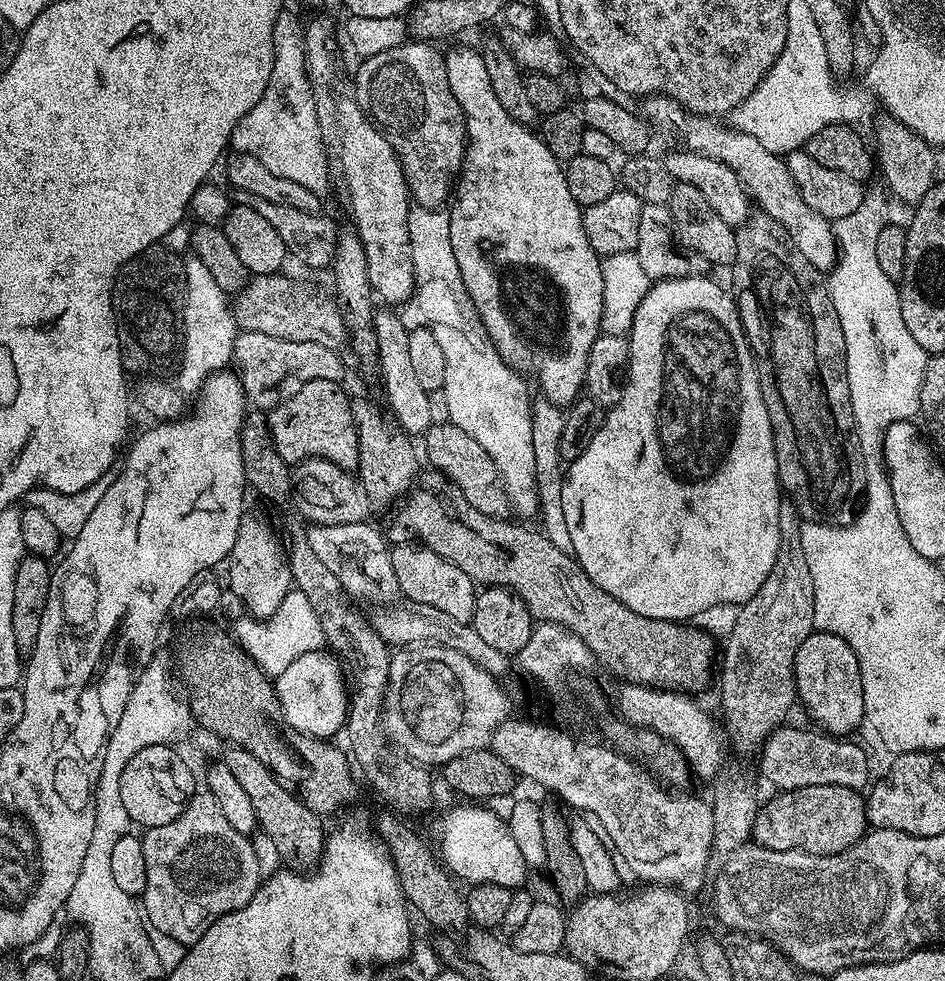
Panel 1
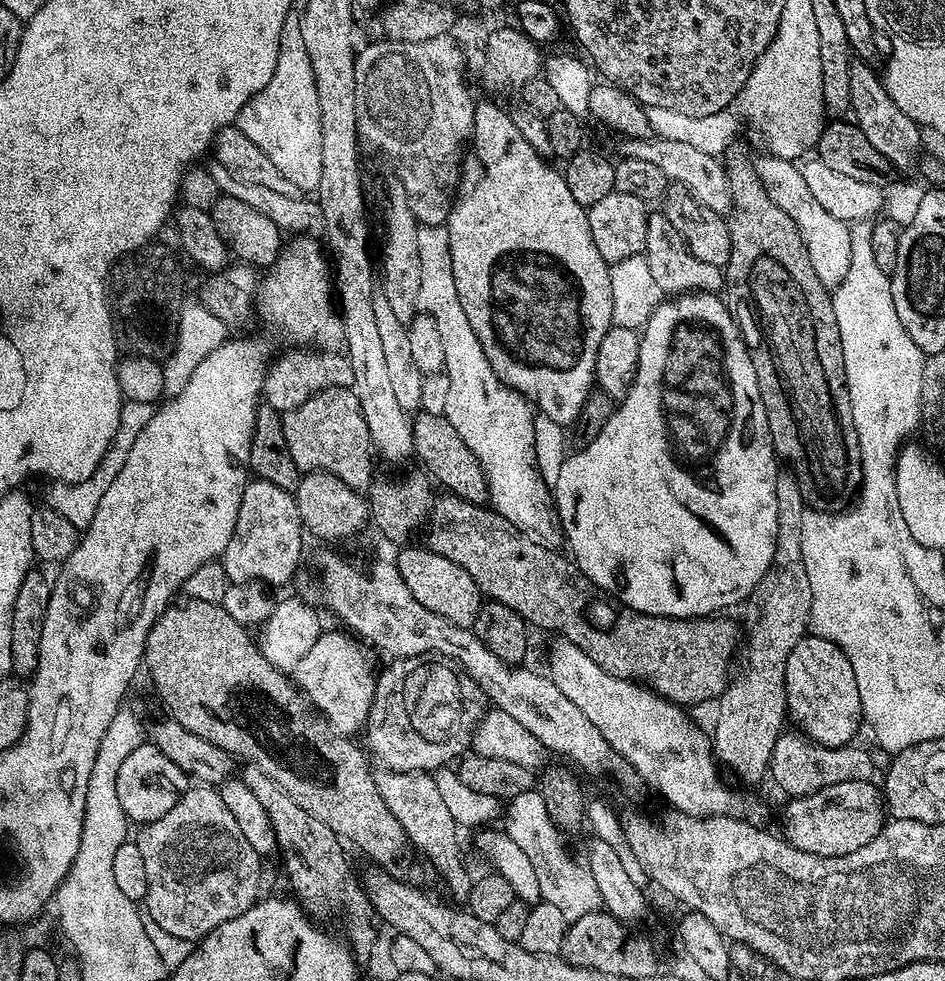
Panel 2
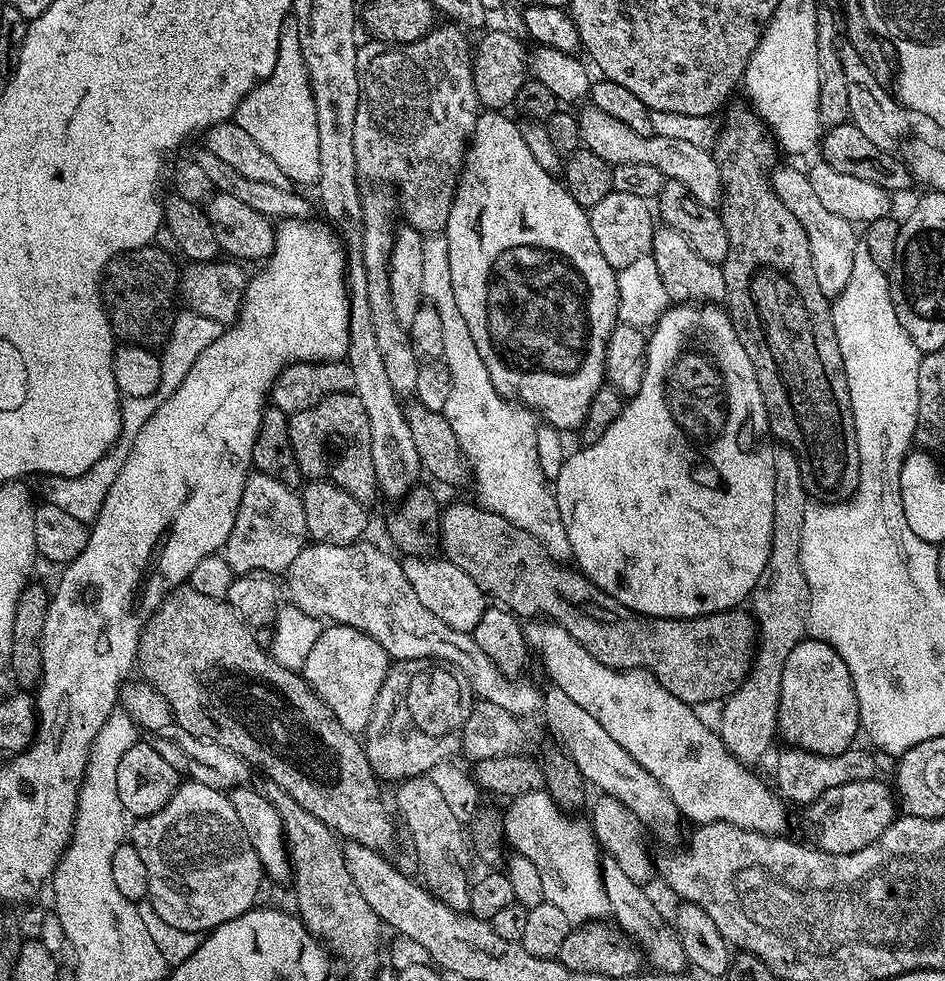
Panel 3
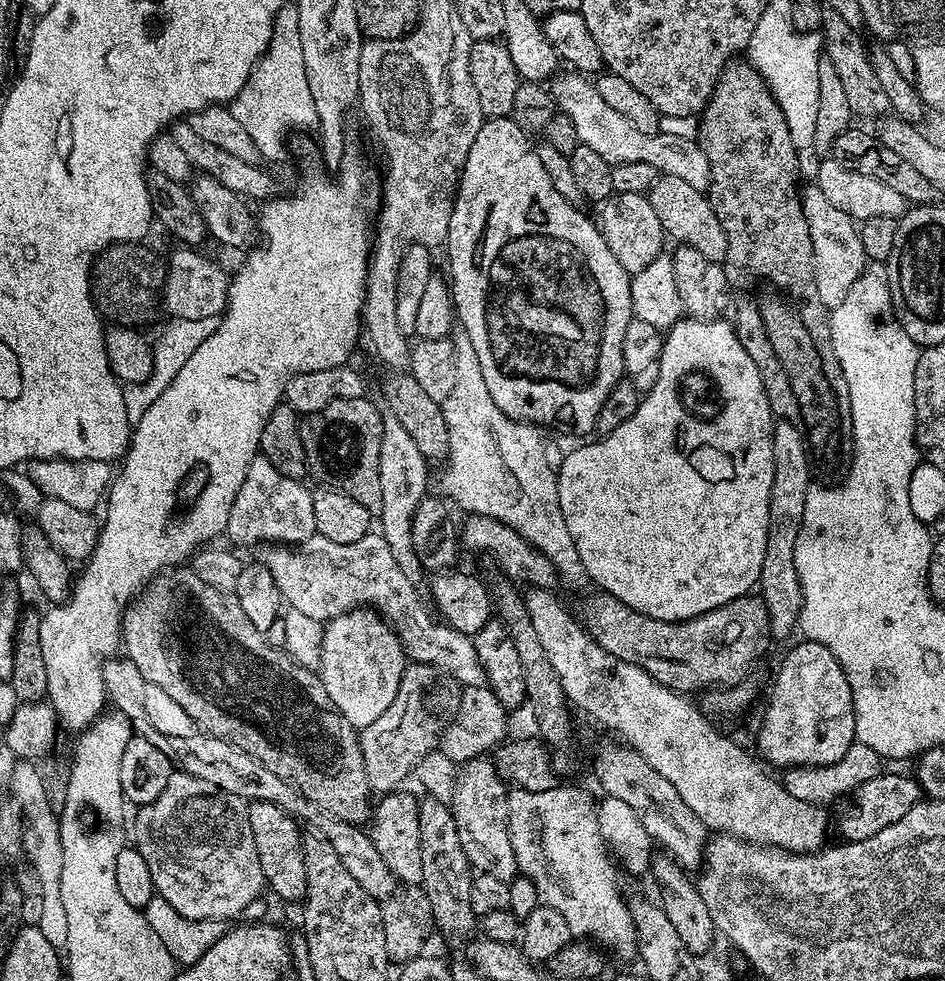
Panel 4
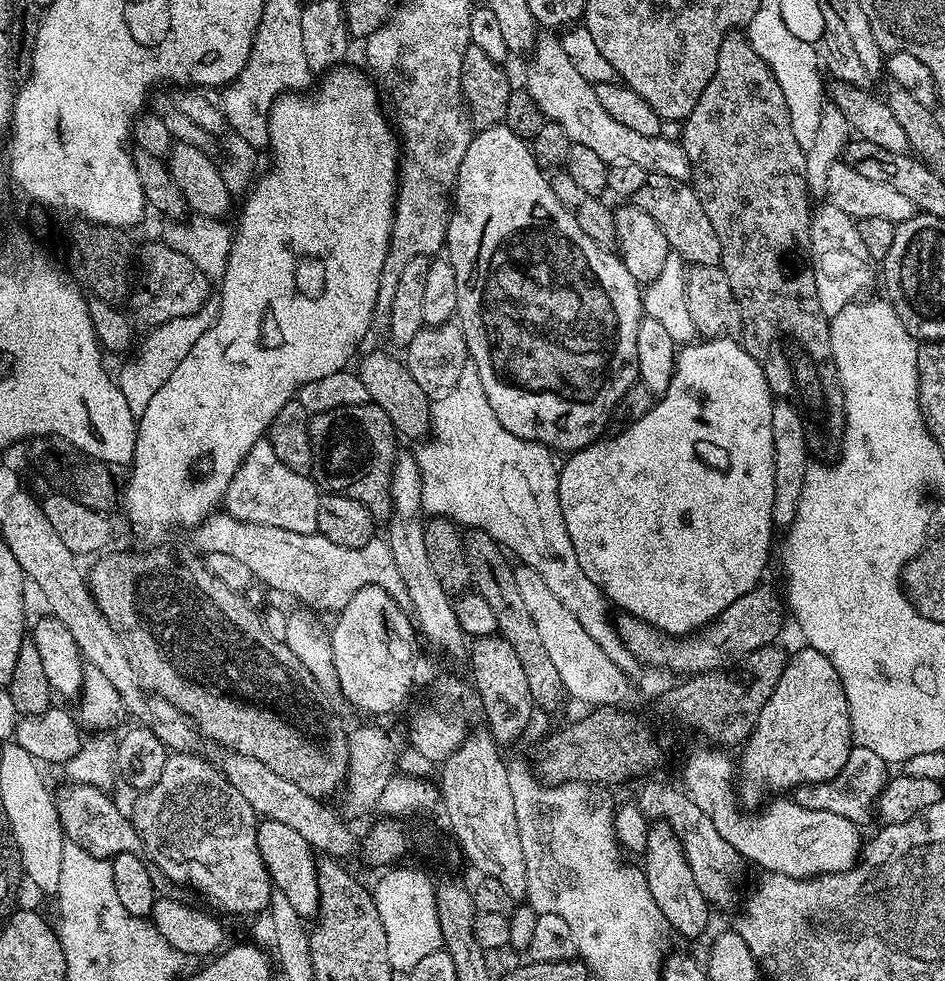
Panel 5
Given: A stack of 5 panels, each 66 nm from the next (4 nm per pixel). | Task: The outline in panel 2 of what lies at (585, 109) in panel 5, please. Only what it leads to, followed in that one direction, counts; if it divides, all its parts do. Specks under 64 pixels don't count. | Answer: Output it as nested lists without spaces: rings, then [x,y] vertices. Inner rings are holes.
[[[624,138],[619,143],[621,157],[643,158],[645,162],[651,162],[652,165],[658,166],[658,170],[662,170],[662,174],[666,174],[669,182],[685,184],[688,193],[706,210],[714,210],[714,214],[723,217],[727,217],[731,213],[730,182],[725,165],[717,157],[706,154],[705,151],[698,150],[689,143],[670,142],[657,138],[647,140]]]

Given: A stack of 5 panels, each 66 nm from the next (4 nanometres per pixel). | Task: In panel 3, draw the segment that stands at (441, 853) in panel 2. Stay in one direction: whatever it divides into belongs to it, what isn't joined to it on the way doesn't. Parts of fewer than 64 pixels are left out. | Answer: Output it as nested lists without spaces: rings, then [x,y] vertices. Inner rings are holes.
[[[427,775],[414,776],[397,788],[400,789],[396,792],[396,806],[412,834],[412,846],[416,850],[420,872],[424,875],[424,887],[450,910],[461,914],[470,913],[470,890],[474,876],[468,873],[470,840],[465,825],[454,816],[441,791]]]

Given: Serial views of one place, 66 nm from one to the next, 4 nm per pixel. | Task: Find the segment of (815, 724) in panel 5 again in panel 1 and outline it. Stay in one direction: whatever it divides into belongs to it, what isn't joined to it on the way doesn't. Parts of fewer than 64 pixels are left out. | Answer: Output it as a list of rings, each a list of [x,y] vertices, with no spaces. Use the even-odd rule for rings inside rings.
[[[813,631],[802,642],[794,658],[796,695],[799,703],[817,720],[825,733],[837,738],[852,734],[859,724],[865,723],[864,695],[862,694],[862,670],[858,670],[858,658],[854,650],[838,634]]]

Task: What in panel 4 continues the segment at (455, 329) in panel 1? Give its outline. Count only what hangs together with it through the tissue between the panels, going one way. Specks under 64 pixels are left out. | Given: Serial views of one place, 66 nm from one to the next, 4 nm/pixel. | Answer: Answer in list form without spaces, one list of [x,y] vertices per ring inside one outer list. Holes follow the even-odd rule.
[[[464,331],[455,333],[453,350],[454,362],[457,363],[457,378],[454,390],[450,391],[450,396],[442,403],[446,430],[450,434],[448,455],[443,465],[443,495],[457,509],[460,507],[464,514],[485,516],[513,528],[554,565],[561,585],[564,583],[572,588],[582,587],[586,584],[588,575],[582,566],[582,558],[578,558],[574,538],[570,538],[570,530],[566,530],[566,518],[562,518],[562,506],[558,502],[556,485],[557,469],[552,468],[550,462],[546,462],[546,440],[545,437],[540,437],[541,429],[535,424],[526,424],[523,420],[512,420],[502,414],[498,406],[494,406],[494,398],[490,398],[490,390],[486,390],[486,378],[482,378],[482,365],[478,363],[478,354],[474,354],[474,346],[470,346],[470,338]]]

